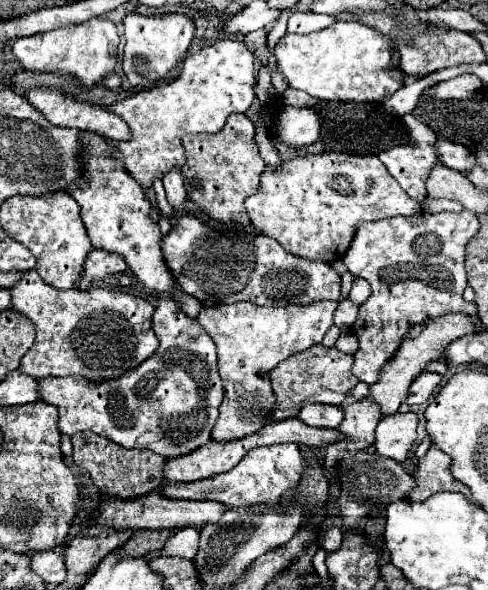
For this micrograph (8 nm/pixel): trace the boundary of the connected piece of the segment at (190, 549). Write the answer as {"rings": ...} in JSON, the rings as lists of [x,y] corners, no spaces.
{"rings":[[[193,527],[177,529],[169,539],[167,545],[163,547],[163,557],[183,557],[183,559],[193,559],[199,549],[199,531]]]}

